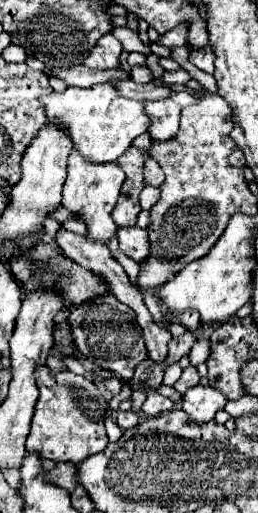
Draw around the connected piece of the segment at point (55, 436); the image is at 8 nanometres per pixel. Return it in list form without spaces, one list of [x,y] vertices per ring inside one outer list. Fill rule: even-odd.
[[[39,366],[39,370],[35,370],[35,378],[39,386],[39,400],[25,444],[27,450],[35,450],[41,458],[51,458],[55,462],[81,462],[91,454],[105,450],[109,440],[103,422],[109,404],[99,386],[93,380],[69,370],[51,374],[47,366]]]

